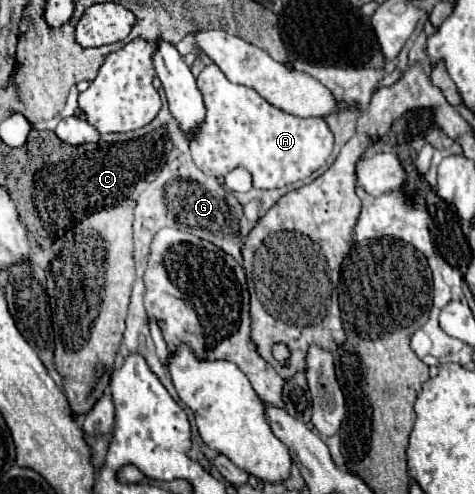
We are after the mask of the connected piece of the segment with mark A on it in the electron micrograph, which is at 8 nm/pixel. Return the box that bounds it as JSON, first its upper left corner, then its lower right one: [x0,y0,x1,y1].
[190,63,332,189]

